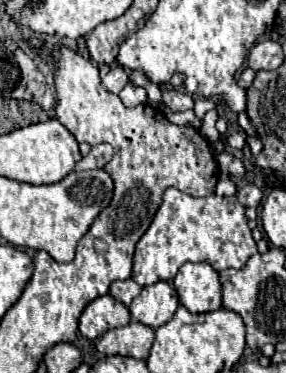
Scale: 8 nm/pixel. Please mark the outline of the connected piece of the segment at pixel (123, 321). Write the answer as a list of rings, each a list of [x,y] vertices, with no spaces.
[[[110,294],[92,300],[80,316],[80,332],[88,340],[96,340],[112,328],[126,326],[130,322],[128,308],[114,300]]]

